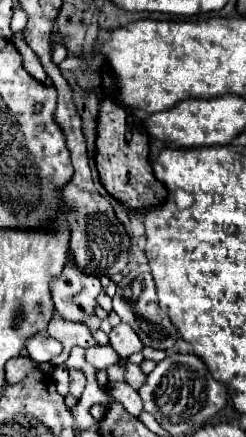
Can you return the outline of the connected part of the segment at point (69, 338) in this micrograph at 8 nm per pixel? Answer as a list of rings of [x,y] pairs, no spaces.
[[[60,314],[52,316],[52,320],[48,324],[48,334],[64,346],[62,353],[49,361],[56,367],[65,363],[74,346],[90,348],[90,346],[98,344],[84,322],[70,322],[70,320],[64,320]]]

